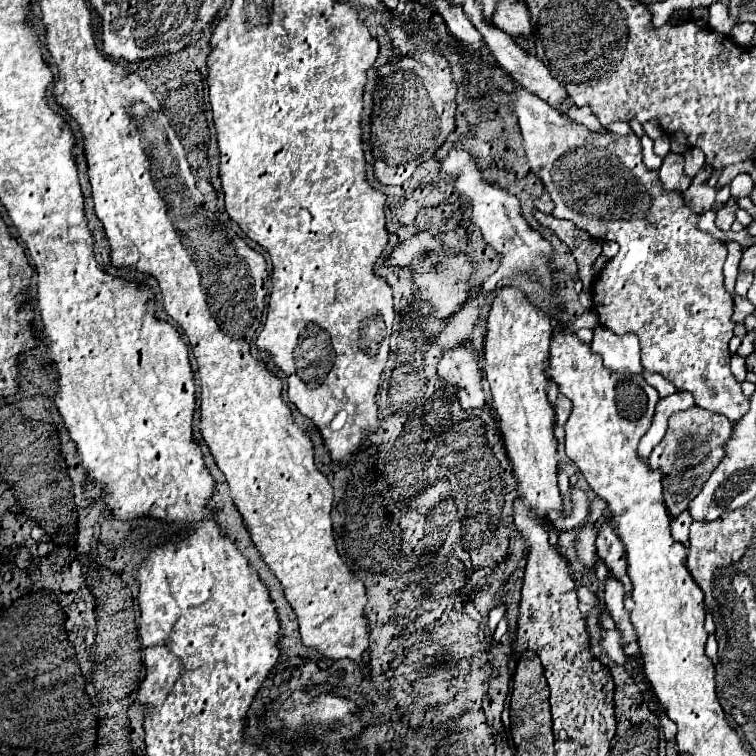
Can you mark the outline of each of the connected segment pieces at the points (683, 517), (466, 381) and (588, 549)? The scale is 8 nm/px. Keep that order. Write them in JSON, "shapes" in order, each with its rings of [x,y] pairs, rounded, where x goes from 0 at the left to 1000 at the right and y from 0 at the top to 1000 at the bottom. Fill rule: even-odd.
{"shapes":[[[[907,672],[905,677],[899,677],[899,683],[897,685],[892,685],[889,688],[889,709],[897,714],[897,717],[902,717],[902,720],[907,720],[910,722],[910,698],[913,698],[913,675]]],[[[614,452],[590,463],[579,479],[579,497],[606,513],[606,529],[616,542],[651,532],[648,519],[640,516],[638,474],[630,463],[614,460]]],[[[772,696],[770,704],[765,706],[762,712],[762,730],[767,735],[767,741],[772,743],[775,751],[783,751],[786,749],[786,741],[788,741],[788,701],[780,696]]]]}

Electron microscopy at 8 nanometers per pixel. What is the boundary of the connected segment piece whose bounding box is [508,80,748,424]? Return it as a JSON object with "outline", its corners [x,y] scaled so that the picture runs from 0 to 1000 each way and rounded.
{"outline":[[[680,106],[677,108],[677,119],[672,122],[675,124],[675,132],[680,138],[680,151],[685,153],[685,164],[688,164],[688,172],[690,172],[690,183],[693,183],[693,198],[696,198],[696,206],[698,206],[698,214],[706,225],[706,230],[717,238],[720,249],[725,251],[725,257],[730,259],[730,267],[733,267],[733,278],[730,278],[730,286],[733,288],[746,288],[746,291],[754,291],[759,294],[767,304],[775,304],[780,310],[780,296],[783,296],[783,312],[788,317],[812,317],[820,323],[820,333],[812,339],[812,344],[807,344],[788,365],[788,373],[786,373],[786,389],[783,389],[783,399],[786,399],[786,410],[794,421],[794,429],[804,437],[810,437],[812,442],[823,444],[823,442],[841,442],[844,450],[847,450],[847,460],[849,460],[849,484],[857,489],[857,492],[868,492],[873,497],[878,497],[881,503],[886,503],[894,516],[899,519],[915,519],[921,521],[918,529],[921,529],[921,537],[926,540],[934,540],[934,542],[942,542],[942,545],[950,545],[950,548],[958,548],[968,561],[974,556],[979,556],[987,545],[989,545],[989,526],[981,521],[974,500],[968,497],[966,492],[966,466],[963,466],[963,452],[966,447],[971,444],[971,426],[968,426],[968,392],[960,389],[958,384],[958,365],[955,365],[955,352],[960,347],[960,323],[947,317],[942,310],[937,307],[929,307],[921,302],[923,296],[923,283],[918,283],[915,278],[910,278],[905,272],[905,265],[899,259],[899,254],[878,254],[876,246],[873,246],[873,238],[870,238],[870,228],[865,225],[857,225],[849,214],[849,193],[847,193],[847,183],[836,175],[831,180],[817,180],[817,177],[796,177],[796,175],[780,175],[778,169],[772,169],[770,164],[759,161],[757,156],[735,148],[728,138],[722,138],[720,132],[704,127],[701,122],[696,122],[688,111],[683,111]]]}

